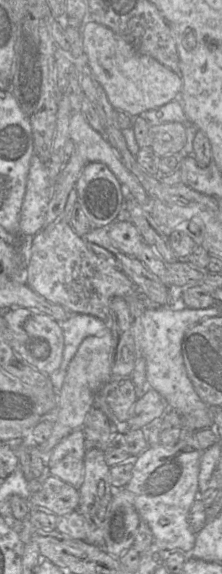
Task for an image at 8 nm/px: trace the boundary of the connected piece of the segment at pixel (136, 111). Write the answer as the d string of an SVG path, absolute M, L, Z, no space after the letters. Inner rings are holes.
M85 20L81 30L88 64L115 110L136 117L143 111L158 108L178 99L182 89L180 74L152 56L140 52L120 35L100 23Z

